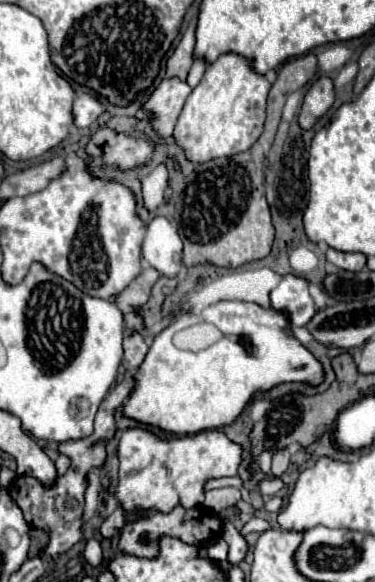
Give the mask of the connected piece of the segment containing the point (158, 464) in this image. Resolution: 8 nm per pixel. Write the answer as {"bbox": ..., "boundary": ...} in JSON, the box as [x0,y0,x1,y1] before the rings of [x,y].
{"bbox":[115,428,243,512],"boundary":[[[145,428],[119,432],[119,480],[115,494],[127,512],[161,510],[171,512],[179,502],[183,508],[203,504],[203,484],[209,478],[235,476],[243,460],[243,448],[229,440],[223,430],[205,430],[181,438],[161,438]]]}

